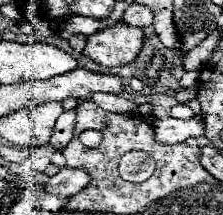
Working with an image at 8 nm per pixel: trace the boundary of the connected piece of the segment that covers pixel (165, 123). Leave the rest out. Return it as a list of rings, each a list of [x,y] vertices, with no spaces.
[[[169,117],[155,121],[153,131],[155,131],[155,141],[163,145],[177,145],[189,137],[201,137],[205,133],[205,125],[203,125],[203,117],[193,117],[189,121]]]

